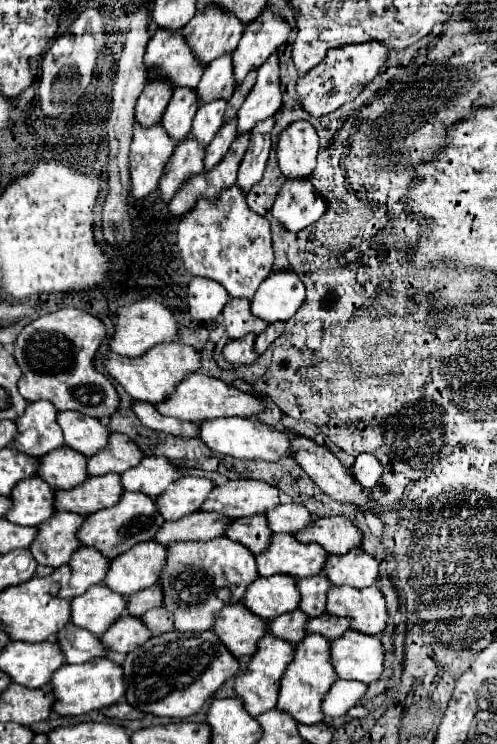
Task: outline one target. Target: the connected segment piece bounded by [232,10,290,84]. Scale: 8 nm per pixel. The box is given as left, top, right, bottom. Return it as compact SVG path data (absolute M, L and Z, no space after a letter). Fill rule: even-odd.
M264 10L256 22L246 26L240 44L232 54L236 84L244 80L244 74L248 74L248 70L258 70L272 52L286 44L288 34L290 26L270 10Z

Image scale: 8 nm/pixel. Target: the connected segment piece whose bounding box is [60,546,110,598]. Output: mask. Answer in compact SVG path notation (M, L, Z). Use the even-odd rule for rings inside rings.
M80 546L76 554L72 554L72 562L68 562L72 576L66 590L60 590L62 598L74 598L86 592L88 586L100 584L104 574L108 572L110 560L104 558L96 548Z

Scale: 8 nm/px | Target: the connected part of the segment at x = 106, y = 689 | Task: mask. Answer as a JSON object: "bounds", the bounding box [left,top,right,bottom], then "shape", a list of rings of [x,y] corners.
{"bounds":[52,658,126,716],"shape":[[[96,658],[86,664],[64,664],[56,674],[52,676],[52,694],[54,694],[54,704],[52,710],[58,712],[60,716],[80,716],[88,714],[92,710],[104,710],[112,706],[114,702],[124,698],[126,692],[126,682],[122,676],[122,668],[114,664],[110,658]]]}

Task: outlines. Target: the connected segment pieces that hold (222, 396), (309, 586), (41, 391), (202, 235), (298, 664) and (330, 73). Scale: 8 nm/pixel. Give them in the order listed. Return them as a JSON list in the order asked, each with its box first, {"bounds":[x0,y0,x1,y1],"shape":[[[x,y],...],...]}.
[{"bounds":[156,374,264,422],"shape":[[[188,374],[188,378],[184,378],[184,382],[180,382],[180,386],[176,386],[176,390],[164,402],[156,404],[156,410],[164,416],[174,416],[188,422],[202,422],[202,420],[220,418],[220,416],[248,416],[250,418],[264,408],[254,394],[240,392],[238,388],[228,386],[216,378],[208,378],[202,374]]]},{"bounds":[298,574,332,616],"shape":[[[324,574],[318,576],[310,576],[310,578],[302,578],[298,580],[298,588],[300,588],[300,610],[304,614],[312,616],[320,616],[326,610],[326,592],[332,584],[328,584],[328,578]]]},{"bounds":[14,308,118,416],"shape":[[[60,308],[26,324],[16,342],[14,358],[22,370],[18,392],[24,400],[48,400],[56,410],[76,410],[86,416],[110,416],[118,408],[112,382],[94,368],[94,354],[106,336],[104,324],[76,308]]]},{"bounds":[178,186,274,300],"shape":[[[238,186],[220,194],[218,200],[200,200],[178,224],[178,248],[184,268],[192,276],[220,282],[232,298],[252,300],[264,278],[270,276],[274,252],[270,240],[270,222],[252,212]]]},{"bounds":[276,634,336,724],"shape":[[[308,634],[304,636],[304,642],[294,644],[294,660],[288,664],[288,668],[282,674],[280,682],[280,696],[276,702],[276,708],[280,712],[290,714],[300,724],[318,724],[322,722],[322,698],[330,690],[330,686],[336,680],[336,672],[330,658],[330,644],[320,634]]]},{"bounds":[298,42,388,118],"shape":[[[364,42],[364,44],[350,44],[344,48],[336,48],[336,50],[328,50],[324,62],[320,62],[320,66],[314,66],[308,74],[304,74],[298,80],[298,98],[302,108],[318,118],[324,114],[330,114],[334,110],[338,110],[342,104],[352,102],[366,84],[370,84],[374,80],[374,76],[380,72],[382,64],[386,62],[388,56],[388,48],[380,42]]]}]

